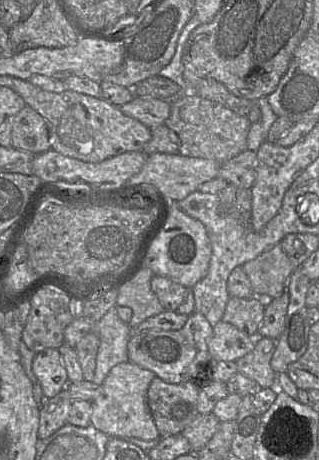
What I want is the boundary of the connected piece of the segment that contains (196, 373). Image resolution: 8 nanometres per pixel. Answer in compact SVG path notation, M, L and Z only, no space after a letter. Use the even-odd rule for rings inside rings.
M197 311L188 316L188 320L180 330L146 330L134 333L130 337L127 348L129 361L151 370L168 383L195 381L201 388L205 386L200 374L205 369L212 369L213 361L208 351L208 342L213 336L213 327L205 316Z

